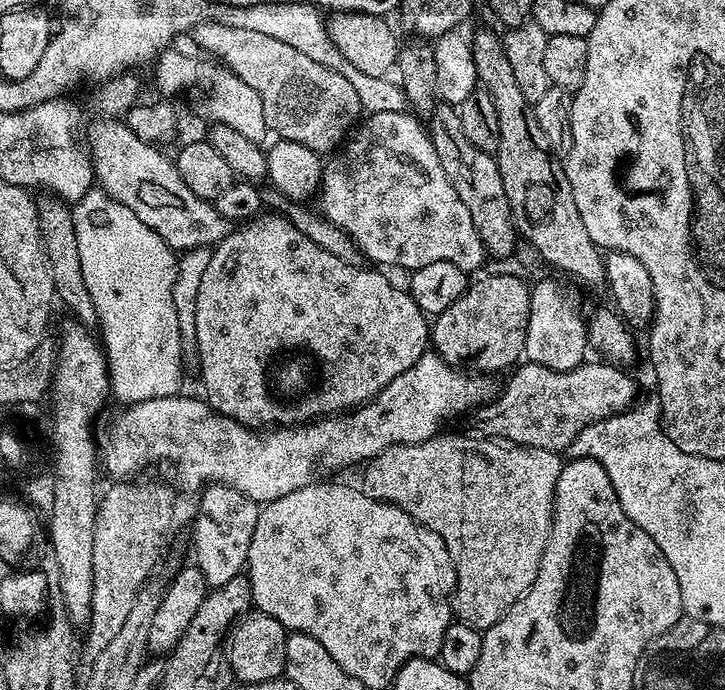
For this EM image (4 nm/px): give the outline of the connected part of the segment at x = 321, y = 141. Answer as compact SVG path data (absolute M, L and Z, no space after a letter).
M198 23L190 33L200 49L212 54L213 59L255 90L261 123L277 139L296 142L317 154L325 154L347 137L361 117L362 109L354 86L340 74L311 61L289 43L221 23Z

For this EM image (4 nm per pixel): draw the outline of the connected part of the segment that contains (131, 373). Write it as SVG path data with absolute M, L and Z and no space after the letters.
M89 190L82 199L75 201L71 214L80 277L82 282L86 282L90 298L94 298L94 310L100 319L98 336L108 362L111 395L116 395L124 406L177 395L181 391L180 376L168 353L168 331L172 328L172 282L176 266L172 258L173 249L162 242L146 222L141 222L138 214L102 191Z

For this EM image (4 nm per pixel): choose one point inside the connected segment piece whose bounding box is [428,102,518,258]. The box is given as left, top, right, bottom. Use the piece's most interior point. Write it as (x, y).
(474, 174)

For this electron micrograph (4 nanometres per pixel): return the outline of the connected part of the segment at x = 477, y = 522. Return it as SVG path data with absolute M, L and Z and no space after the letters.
M437 434L430 437L428 441L418 442L414 445L394 445L363 465L364 484L362 483L362 491L375 500L385 500L388 504L396 504L403 512L410 514L410 518L414 518L424 528L430 529L434 534L438 534L438 538L442 538L456 571L455 615L463 623L469 624L471 628L483 630L494 626L494 622L502 619L538 578L540 563L544 558L544 551L548 545L548 536L552 532L552 503L556 497L556 483L560 477L562 460L560 460L561 457L557 453L550 450L505 446L492 438L472 436L444 436L444 434Z

